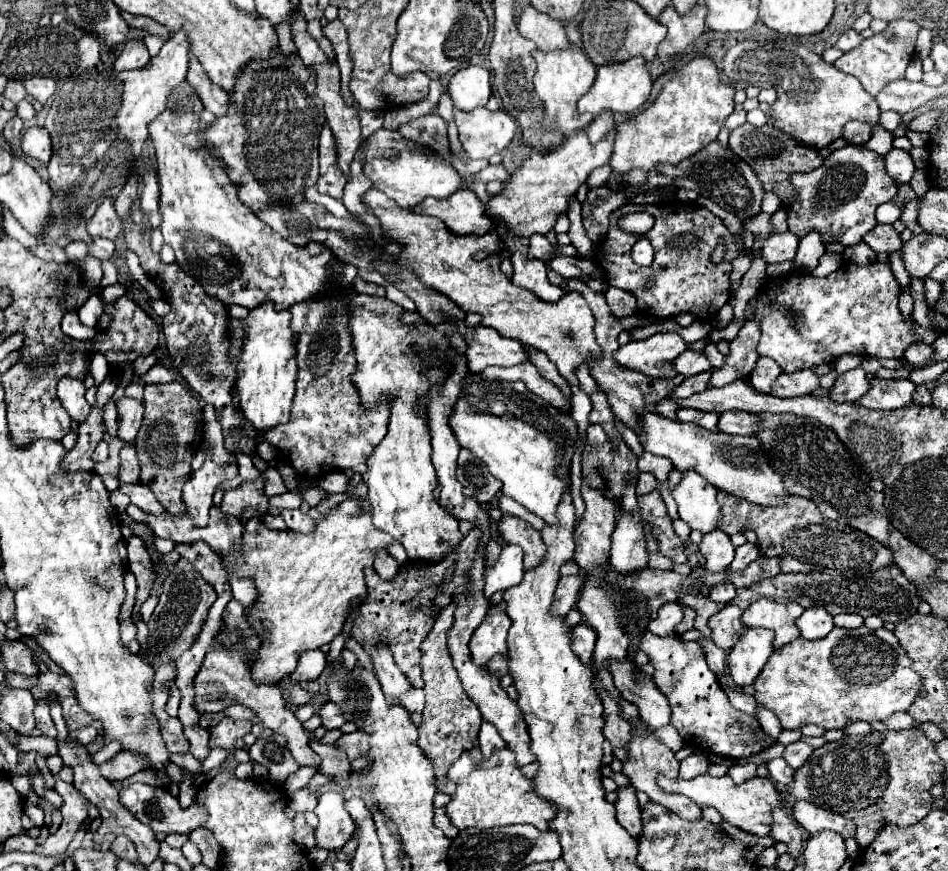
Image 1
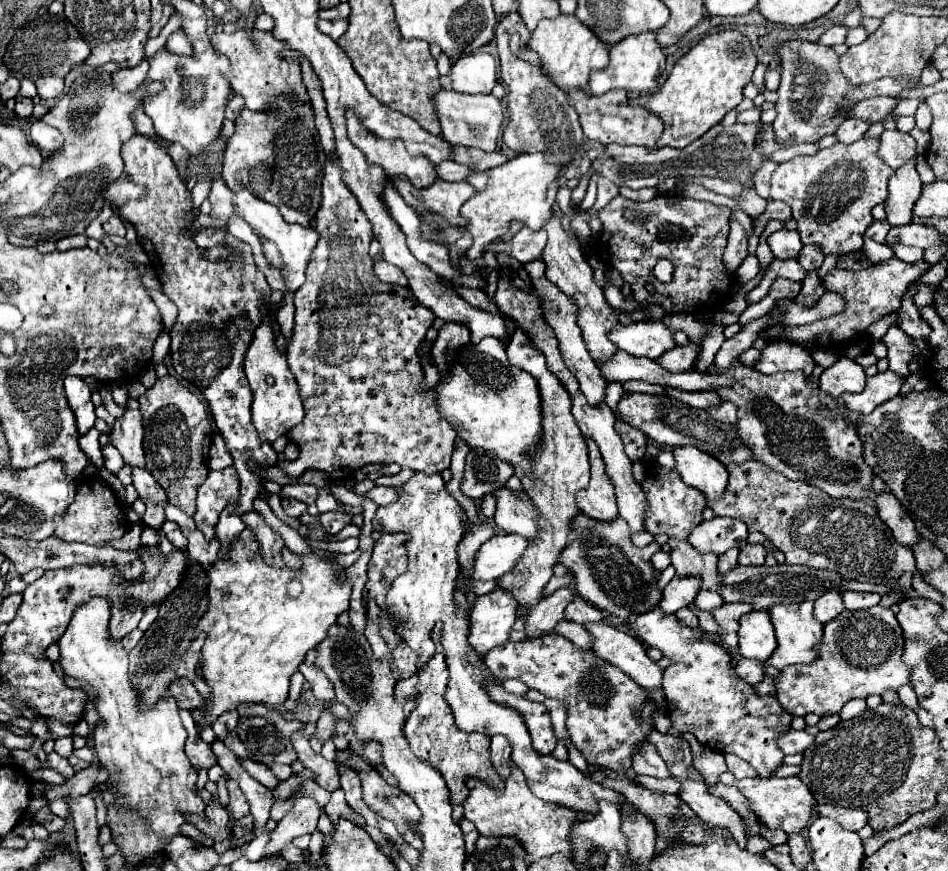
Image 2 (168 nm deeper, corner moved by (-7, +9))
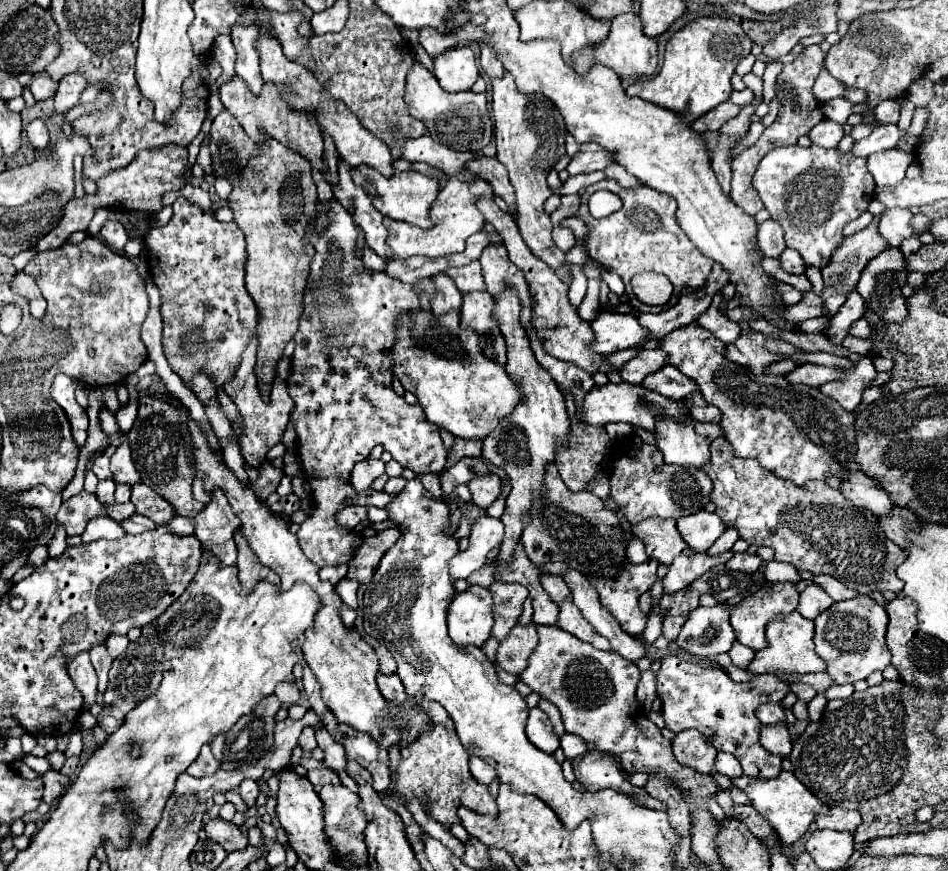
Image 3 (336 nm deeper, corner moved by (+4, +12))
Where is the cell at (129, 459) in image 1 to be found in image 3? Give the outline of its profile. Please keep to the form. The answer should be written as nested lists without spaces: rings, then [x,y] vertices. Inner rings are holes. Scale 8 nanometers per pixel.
[[[143,482],[131,488],[131,502],[135,504],[135,510],[139,514],[147,516],[155,524],[165,524],[165,522],[169,522],[169,518],[175,516],[173,506],[165,498],[161,498],[159,494],[155,494]]]

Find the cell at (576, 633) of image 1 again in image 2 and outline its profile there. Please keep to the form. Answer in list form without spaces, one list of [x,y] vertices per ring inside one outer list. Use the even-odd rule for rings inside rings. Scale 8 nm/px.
[[[576,595],[576,599],[566,607],[564,615],[566,615],[568,621],[574,621],[574,623],[580,623],[580,625],[604,621],[604,613],[600,609],[596,609],[594,605],[590,605],[588,601],[580,599],[580,595]]]

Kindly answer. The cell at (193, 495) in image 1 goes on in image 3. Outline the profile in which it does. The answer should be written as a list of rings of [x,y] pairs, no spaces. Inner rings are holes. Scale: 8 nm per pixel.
[[[215,490],[211,502],[195,516],[195,536],[203,550],[215,554],[221,566],[233,566],[237,562],[237,546],[233,534],[239,530],[239,518],[231,510],[225,494]]]

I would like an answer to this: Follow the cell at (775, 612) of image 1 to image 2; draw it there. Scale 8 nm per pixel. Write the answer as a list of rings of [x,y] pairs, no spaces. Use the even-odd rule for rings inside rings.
[[[812,601],[790,603],[790,605],[772,605],[772,607],[768,609],[768,615],[770,615],[770,621],[772,621],[774,631],[776,631],[778,647],[776,647],[774,655],[766,661],[766,665],[774,665],[774,667],[782,669],[782,667],[788,667],[788,665],[810,663],[810,661],[816,659],[814,645],[822,639],[822,629],[824,629],[824,625],[814,617]]]

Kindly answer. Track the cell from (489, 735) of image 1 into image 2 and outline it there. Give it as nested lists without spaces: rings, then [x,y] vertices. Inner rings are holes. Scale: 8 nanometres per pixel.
[[[494,735],[492,743],[490,743],[490,761],[494,765],[494,769],[498,771],[500,777],[508,777],[510,769],[510,743],[506,741],[506,737],[502,735]]]

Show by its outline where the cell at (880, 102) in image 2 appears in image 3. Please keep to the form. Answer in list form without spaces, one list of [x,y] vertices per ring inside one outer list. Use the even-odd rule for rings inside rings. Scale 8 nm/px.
[[[835,98],[835,100],[829,100],[829,102],[825,102],[821,106],[825,118],[835,120],[839,124],[845,124],[847,122],[847,116],[851,114],[851,108],[853,108],[853,104],[847,98]]]

